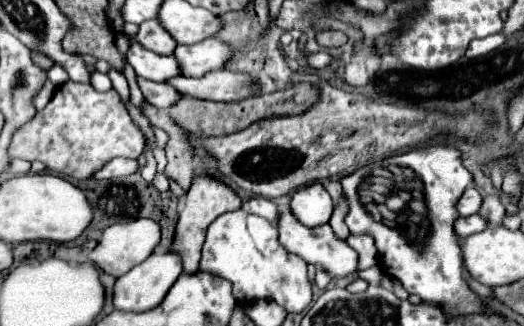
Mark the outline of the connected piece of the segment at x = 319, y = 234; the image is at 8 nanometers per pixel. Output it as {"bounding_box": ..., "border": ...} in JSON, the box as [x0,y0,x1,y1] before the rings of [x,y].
{"bounding_box":[276,209,358,277],"border":[[[288,209],[286,211],[280,211],[280,219],[276,223],[278,227],[278,241],[282,243],[284,249],[288,249],[290,253],[296,253],[298,257],[302,257],[306,263],[314,263],[316,267],[322,267],[326,269],[330,275],[336,275],[336,277],[346,277],[346,275],[352,275],[358,267],[358,255],[352,247],[348,247],[346,241],[340,241],[334,237],[330,225],[322,225],[322,227],[306,227],[302,225]]]}

